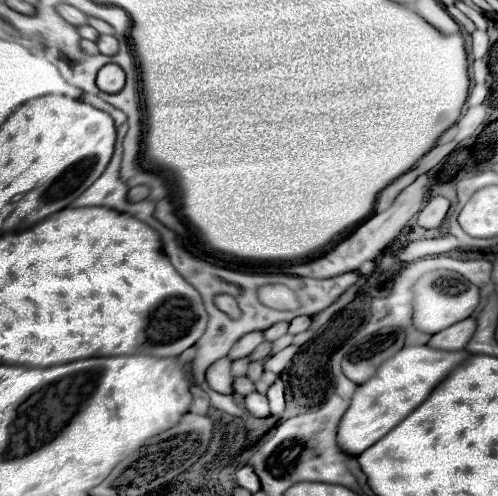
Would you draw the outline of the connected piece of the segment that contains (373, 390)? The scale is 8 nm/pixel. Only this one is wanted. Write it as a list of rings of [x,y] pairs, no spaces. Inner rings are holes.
[[[405,346],[401,352],[397,352],[397,356],[385,360],[385,364],[379,366],[371,380],[357,386],[351,404],[337,426],[337,446],[345,454],[359,456],[363,450],[381,440],[389,430],[393,430],[421,402],[425,402],[429,392],[467,356],[469,352],[465,350],[443,352],[429,346]]]

